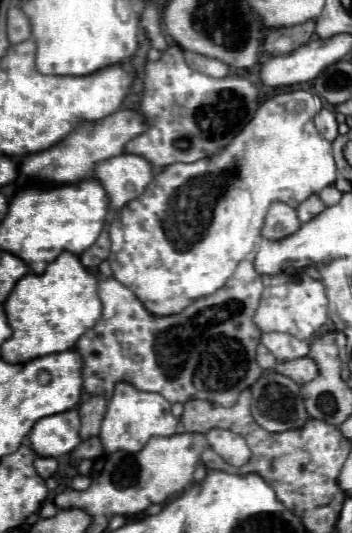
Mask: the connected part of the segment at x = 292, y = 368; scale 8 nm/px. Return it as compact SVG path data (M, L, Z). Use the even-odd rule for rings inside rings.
M302 357L302 359L282 363L276 367L276 371L290 377L298 385L304 385L304 383L312 381L314 377L318 377L318 365L314 361L310 361L310 357Z

